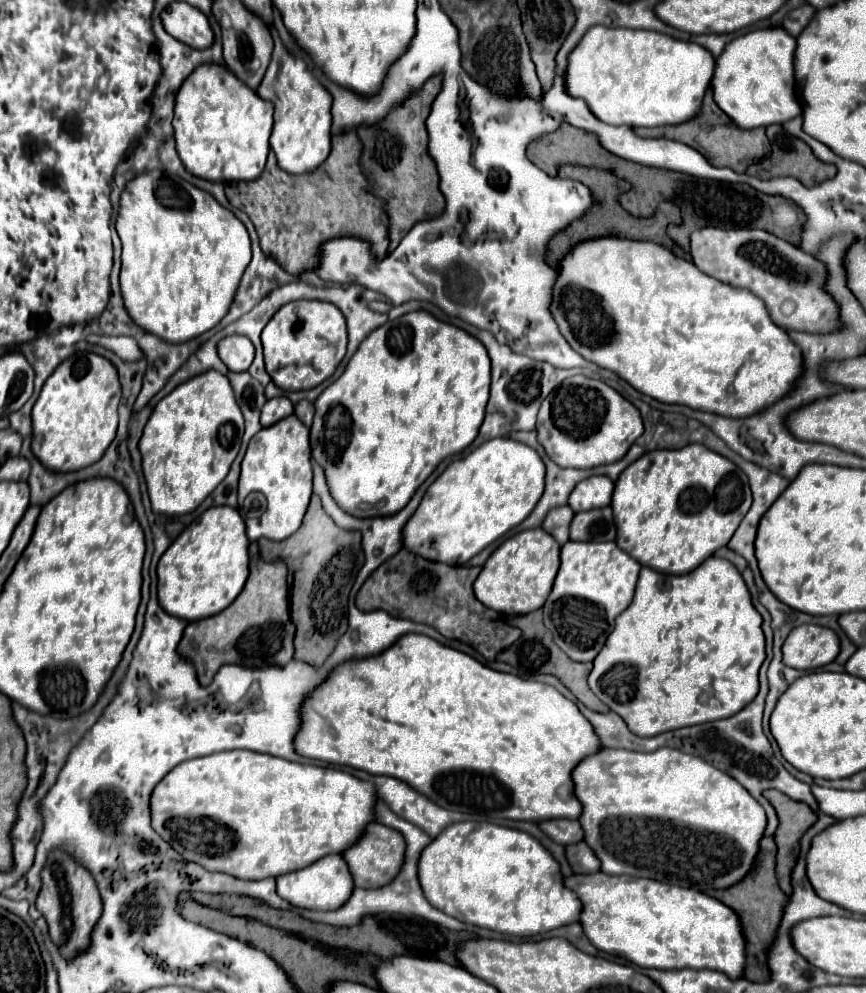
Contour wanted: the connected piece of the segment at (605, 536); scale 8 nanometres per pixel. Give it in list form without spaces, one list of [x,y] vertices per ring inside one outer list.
[[[611,506],[577,512],[569,526],[569,540],[583,540],[583,542],[615,540],[615,524],[613,524]]]

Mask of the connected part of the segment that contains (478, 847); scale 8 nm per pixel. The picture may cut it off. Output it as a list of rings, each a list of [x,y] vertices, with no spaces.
[[[455,822],[421,852],[419,884],[437,910],[503,934],[533,936],[579,922],[581,900],[563,886],[557,860],[531,834],[491,822]]]

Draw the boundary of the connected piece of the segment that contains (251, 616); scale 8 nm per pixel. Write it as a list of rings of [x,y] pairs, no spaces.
[[[251,554],[249,578],[243,592],[223,612],[191,622],[179,644],[179,654],[193,660],[201,686],[209,686],[223,664],[241,664],[261,668],[269,664],[287,664],[293,658],[295,624],[289,610],[287,566],[285,562],[265,562],[259,554]]]

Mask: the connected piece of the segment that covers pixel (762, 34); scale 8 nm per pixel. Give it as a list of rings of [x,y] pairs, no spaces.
[[[783,28],[753,30],[731,40],[715,58],[711,88],[717,106],[739,126],[759,128],[783,124],[801,114],[801,104],[795,96],[793,80],[795,38]]]

